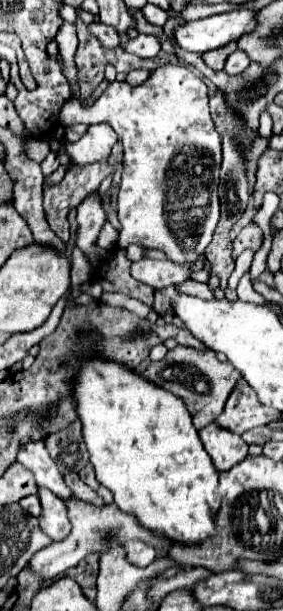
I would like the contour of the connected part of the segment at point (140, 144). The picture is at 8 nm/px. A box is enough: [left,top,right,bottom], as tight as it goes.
[59,63,221,263]

